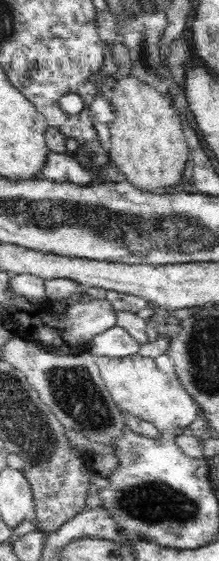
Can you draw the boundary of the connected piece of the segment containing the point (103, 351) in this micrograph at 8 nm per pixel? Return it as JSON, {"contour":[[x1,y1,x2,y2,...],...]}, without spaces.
{"contour":[[123,327,108,328,104,333,95,335,87,344,87,352,94,356,126,358,139,352,140,345]]}

